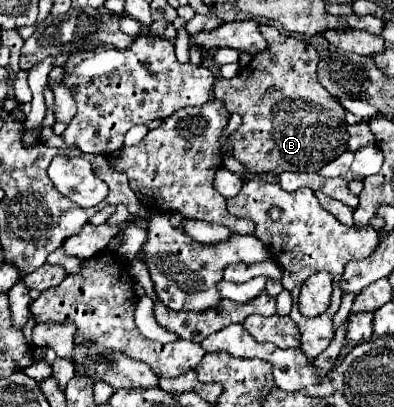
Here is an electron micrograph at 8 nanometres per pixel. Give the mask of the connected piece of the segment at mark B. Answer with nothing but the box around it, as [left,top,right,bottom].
[214,23,346,173]

